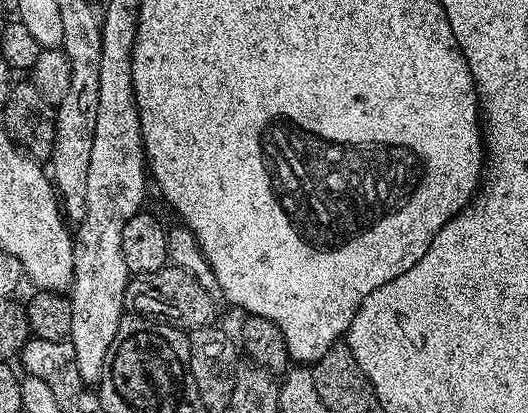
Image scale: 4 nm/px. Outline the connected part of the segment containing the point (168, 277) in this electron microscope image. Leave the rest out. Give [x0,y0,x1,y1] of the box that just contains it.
[125,266,214,330]

